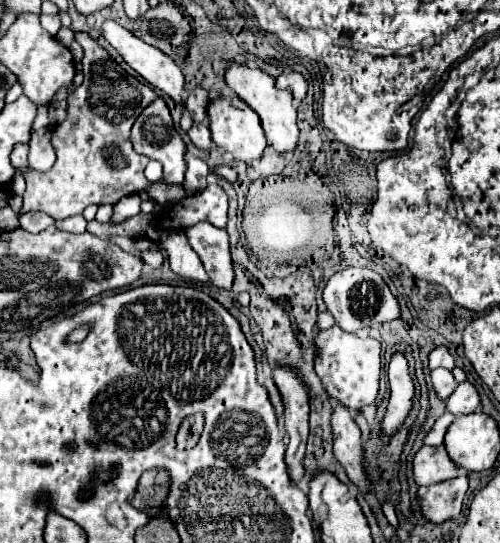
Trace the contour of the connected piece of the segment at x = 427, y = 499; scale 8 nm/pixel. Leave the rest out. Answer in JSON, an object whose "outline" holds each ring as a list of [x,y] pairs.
{"outline":[[[460,474],[458,478],[438,482],[428,488],[418,490],[420,512],[430,522],[446,522],[458,518],[462,512],[464,494],[468,490],[468,476]]]}

